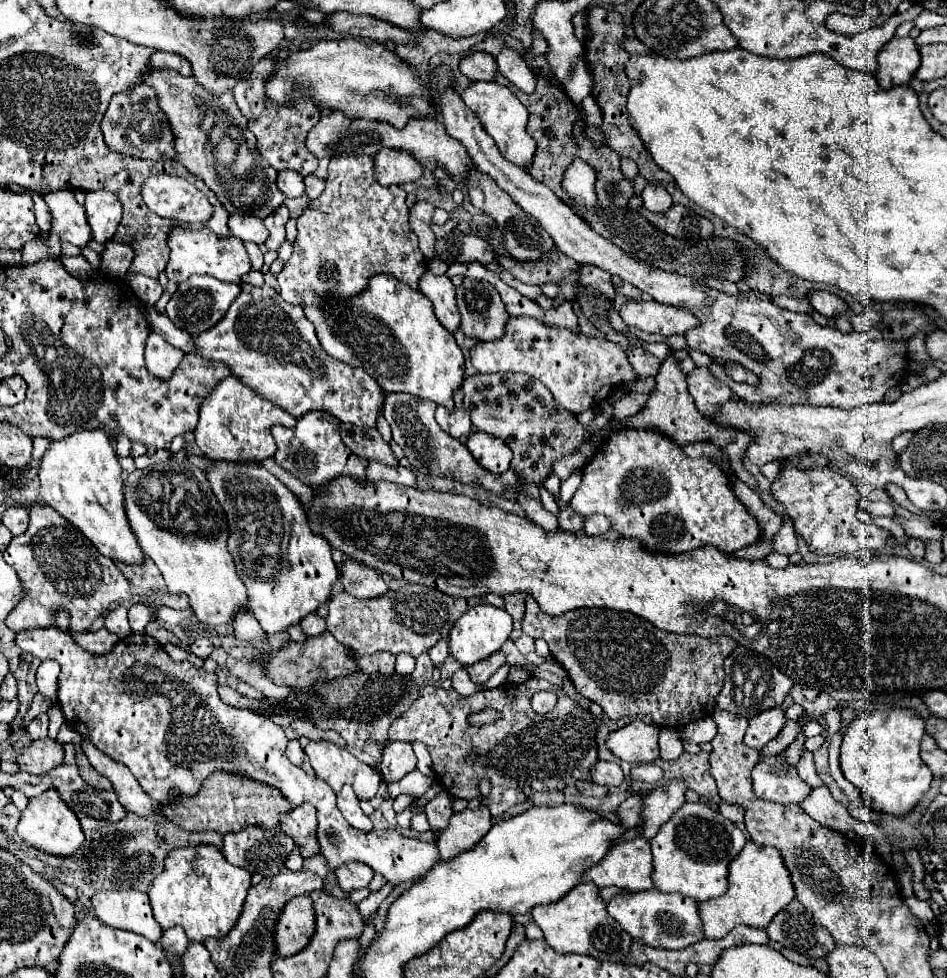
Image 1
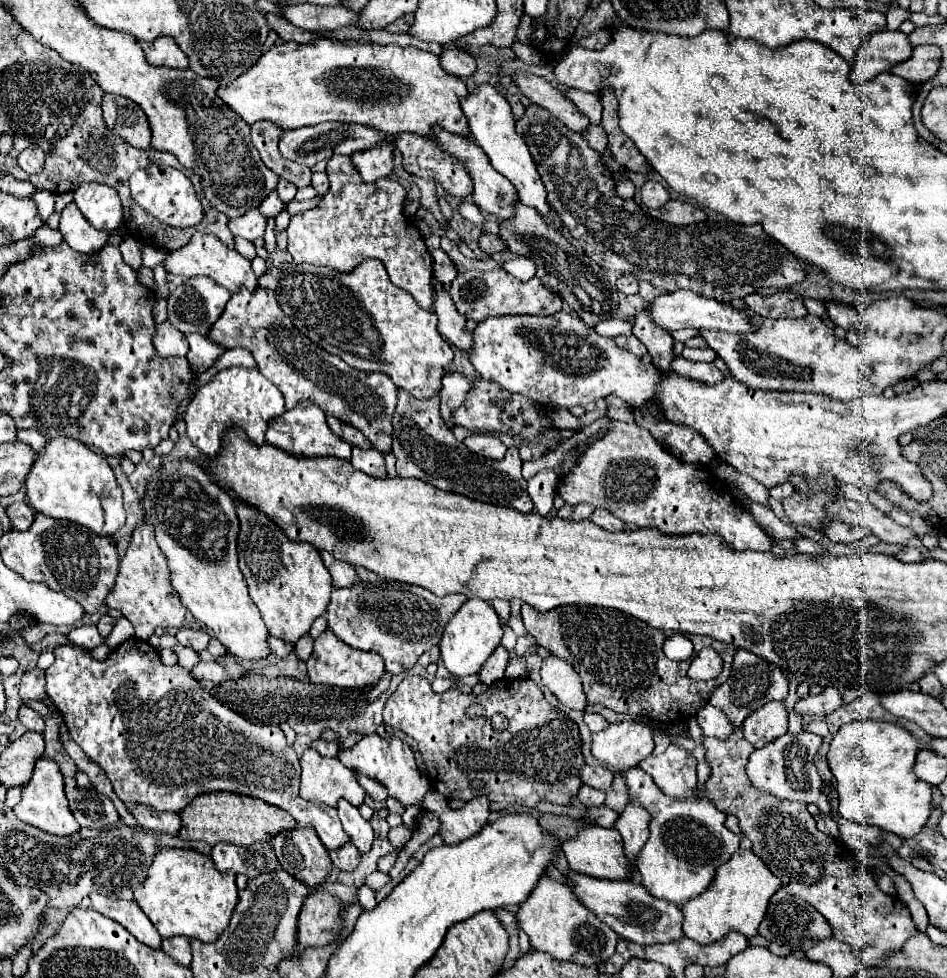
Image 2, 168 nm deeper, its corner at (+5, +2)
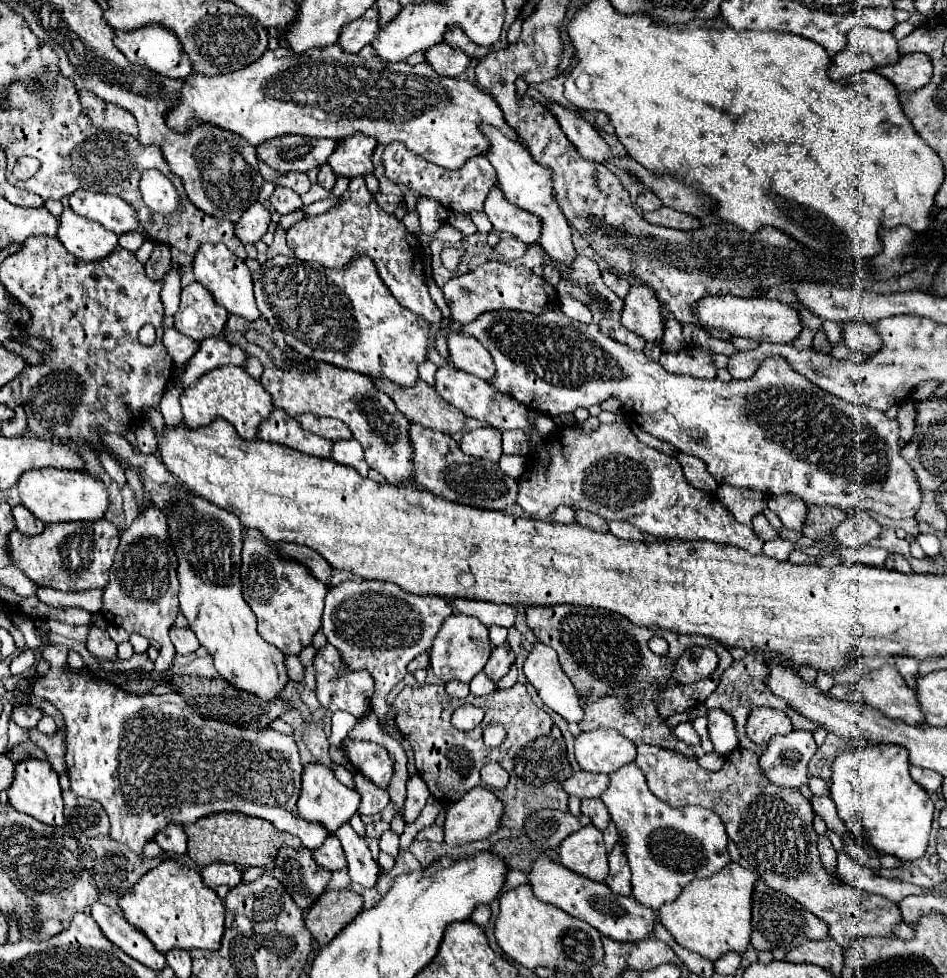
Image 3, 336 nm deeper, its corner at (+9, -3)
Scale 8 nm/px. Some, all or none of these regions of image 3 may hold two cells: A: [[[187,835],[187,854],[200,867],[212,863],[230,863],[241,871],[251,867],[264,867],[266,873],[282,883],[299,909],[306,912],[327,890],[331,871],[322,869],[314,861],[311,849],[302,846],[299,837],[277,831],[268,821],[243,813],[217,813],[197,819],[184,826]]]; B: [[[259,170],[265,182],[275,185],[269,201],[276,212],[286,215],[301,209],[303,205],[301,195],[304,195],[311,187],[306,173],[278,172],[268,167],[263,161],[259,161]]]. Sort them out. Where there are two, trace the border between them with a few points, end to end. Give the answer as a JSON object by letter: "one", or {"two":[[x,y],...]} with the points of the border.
{"A":{"two":[[302,846],[283,846],[274,858],[272,872]]},"B":{"two":[[275,186],[285,186],[300,195]]}}

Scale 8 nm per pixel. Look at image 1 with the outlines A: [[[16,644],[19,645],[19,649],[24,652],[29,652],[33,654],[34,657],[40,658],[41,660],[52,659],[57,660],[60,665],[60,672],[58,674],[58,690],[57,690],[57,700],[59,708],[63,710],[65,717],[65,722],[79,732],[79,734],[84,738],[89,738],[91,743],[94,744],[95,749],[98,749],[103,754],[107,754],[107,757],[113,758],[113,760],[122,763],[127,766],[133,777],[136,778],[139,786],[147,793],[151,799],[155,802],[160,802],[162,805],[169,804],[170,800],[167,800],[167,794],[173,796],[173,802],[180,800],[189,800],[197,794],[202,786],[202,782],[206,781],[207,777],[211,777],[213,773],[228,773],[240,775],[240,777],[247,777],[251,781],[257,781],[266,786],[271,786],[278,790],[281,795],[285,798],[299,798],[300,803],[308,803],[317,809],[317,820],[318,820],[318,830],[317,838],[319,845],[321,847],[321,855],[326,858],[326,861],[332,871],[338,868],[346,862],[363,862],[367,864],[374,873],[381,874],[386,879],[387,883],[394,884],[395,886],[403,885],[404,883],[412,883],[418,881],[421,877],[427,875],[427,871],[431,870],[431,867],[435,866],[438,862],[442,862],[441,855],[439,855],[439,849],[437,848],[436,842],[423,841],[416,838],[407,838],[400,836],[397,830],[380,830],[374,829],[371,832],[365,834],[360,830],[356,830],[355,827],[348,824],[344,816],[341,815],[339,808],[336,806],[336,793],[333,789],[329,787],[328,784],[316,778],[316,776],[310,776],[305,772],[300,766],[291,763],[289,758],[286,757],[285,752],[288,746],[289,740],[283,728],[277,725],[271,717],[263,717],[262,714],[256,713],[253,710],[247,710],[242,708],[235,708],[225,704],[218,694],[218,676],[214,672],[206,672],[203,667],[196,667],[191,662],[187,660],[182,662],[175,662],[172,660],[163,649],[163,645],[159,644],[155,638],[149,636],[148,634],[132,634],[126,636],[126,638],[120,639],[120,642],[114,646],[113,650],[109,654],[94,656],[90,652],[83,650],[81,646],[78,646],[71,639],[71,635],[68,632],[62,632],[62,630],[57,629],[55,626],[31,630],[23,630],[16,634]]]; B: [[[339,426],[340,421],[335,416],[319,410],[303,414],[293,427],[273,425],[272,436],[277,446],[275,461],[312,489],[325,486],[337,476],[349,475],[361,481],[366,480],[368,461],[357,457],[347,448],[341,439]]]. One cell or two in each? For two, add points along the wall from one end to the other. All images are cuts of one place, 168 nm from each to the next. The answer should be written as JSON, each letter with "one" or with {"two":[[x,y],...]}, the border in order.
{"A":"one","B":"one"}

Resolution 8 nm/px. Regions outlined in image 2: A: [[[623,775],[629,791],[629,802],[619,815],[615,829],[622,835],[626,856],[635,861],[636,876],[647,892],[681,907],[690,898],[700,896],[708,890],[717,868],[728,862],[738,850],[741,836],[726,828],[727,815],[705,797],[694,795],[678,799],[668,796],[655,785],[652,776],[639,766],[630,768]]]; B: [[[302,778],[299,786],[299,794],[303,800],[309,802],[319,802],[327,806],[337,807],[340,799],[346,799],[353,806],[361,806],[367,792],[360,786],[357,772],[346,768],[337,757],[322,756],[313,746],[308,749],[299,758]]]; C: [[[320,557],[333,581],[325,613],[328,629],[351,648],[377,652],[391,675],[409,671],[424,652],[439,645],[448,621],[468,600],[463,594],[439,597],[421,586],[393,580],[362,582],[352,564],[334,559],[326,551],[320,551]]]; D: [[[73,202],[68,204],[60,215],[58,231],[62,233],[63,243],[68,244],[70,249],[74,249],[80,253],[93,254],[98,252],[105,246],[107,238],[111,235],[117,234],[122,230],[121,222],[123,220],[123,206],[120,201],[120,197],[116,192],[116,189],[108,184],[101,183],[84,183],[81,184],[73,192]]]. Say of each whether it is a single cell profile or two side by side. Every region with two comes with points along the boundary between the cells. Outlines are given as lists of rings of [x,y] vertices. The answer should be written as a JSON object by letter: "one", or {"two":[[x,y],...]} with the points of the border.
{"A":{"two":[[629,801],[638,802],[650,815],[648,823],[649,834],[634,859]]},"B":"one","C":{"two":[[361,582],[347,586],[333,588]]},"D":{"two":[[74,201],[81,214],[95,228],[106,231],[116,228],[119,230]]}}

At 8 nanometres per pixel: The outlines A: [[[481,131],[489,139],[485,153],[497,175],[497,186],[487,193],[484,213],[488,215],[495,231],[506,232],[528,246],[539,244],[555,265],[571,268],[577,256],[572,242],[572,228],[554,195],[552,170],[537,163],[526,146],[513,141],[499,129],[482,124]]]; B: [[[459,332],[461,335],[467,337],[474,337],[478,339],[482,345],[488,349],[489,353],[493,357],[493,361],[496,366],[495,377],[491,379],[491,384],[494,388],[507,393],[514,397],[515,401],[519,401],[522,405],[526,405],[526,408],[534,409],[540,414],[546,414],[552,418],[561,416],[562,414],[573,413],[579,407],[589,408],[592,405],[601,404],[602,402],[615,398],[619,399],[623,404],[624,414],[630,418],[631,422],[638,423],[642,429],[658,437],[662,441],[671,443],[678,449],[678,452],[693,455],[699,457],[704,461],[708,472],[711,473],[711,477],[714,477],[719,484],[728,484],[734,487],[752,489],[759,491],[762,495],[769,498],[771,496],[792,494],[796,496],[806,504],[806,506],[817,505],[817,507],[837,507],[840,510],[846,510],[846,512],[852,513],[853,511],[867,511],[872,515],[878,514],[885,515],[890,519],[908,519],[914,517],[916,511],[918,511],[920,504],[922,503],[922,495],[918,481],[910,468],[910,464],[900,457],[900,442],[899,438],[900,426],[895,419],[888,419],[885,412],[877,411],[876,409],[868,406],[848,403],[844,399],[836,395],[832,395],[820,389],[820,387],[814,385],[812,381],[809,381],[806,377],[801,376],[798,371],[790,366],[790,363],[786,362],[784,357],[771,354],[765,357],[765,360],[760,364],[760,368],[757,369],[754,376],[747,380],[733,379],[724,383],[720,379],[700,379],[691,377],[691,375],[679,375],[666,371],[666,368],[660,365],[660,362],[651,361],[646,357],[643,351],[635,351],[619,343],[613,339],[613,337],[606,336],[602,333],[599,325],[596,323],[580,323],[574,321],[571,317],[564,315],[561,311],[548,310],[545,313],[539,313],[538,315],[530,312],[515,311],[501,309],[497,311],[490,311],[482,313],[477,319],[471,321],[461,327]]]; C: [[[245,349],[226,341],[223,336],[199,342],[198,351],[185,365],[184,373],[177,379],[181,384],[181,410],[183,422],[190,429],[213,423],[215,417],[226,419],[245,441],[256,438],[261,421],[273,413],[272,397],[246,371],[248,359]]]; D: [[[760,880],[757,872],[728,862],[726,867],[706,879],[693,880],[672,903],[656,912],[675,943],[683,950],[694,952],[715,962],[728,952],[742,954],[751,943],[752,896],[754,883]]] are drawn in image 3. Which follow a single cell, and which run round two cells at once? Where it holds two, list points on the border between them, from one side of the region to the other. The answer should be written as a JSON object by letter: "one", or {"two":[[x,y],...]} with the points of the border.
{"A":{"two":[[498,185],[508,200],[518,207],[532,212],[540,219],[539,243]]},"B":"one","C":{"two":[[244,367],[235,364],[218,366],[202,374],[187,387],[182,388]]},"D":"one"}

